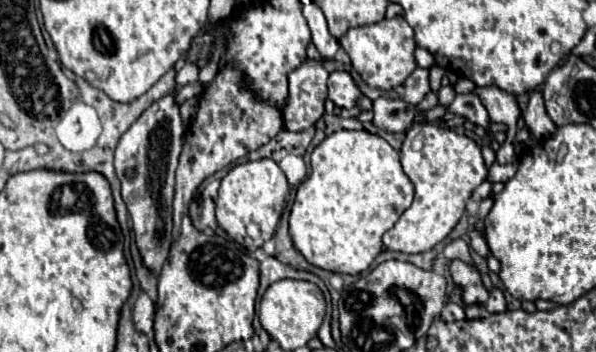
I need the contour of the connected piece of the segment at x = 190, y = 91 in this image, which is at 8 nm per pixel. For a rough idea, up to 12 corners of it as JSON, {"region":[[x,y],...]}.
{"region":[[197,81],[177,89],[175,101],[181,104],[201,95],[204,87]]}

